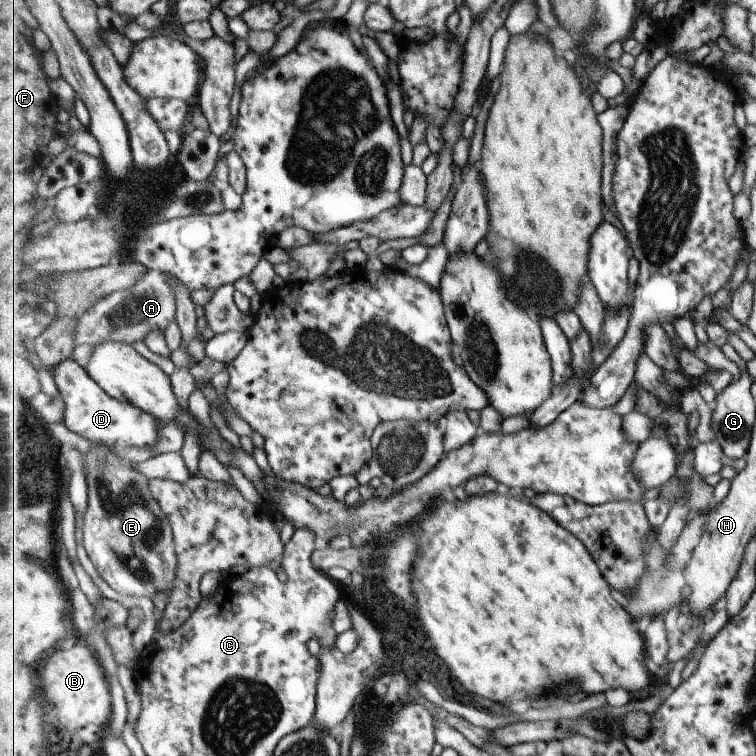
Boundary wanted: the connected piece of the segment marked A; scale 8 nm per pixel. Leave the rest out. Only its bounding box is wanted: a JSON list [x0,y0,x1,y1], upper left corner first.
[77,269,178,347]

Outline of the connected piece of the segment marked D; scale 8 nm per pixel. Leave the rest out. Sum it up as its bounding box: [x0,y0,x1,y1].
[51,358,162,450]

